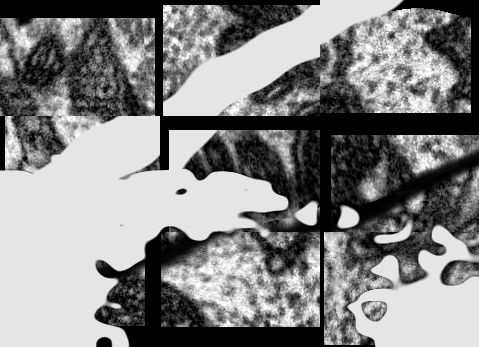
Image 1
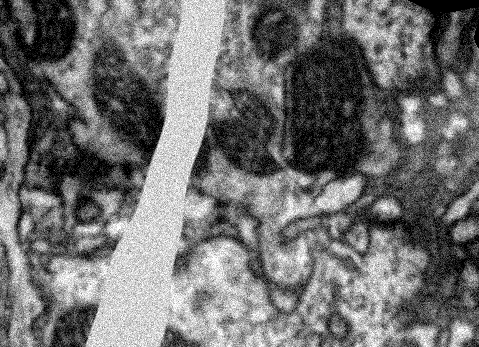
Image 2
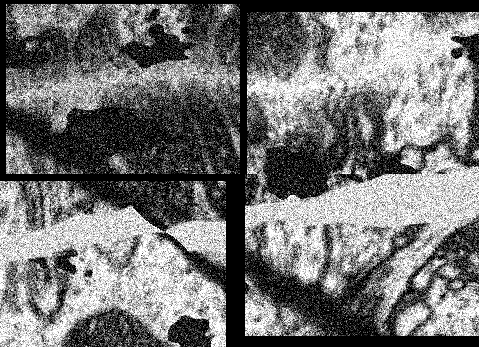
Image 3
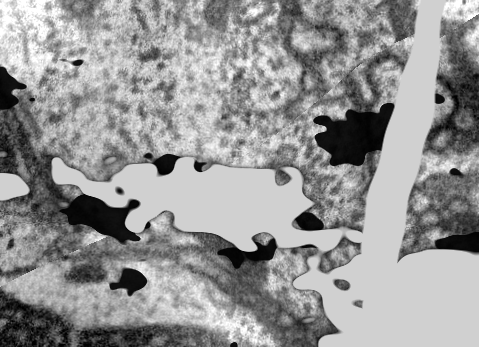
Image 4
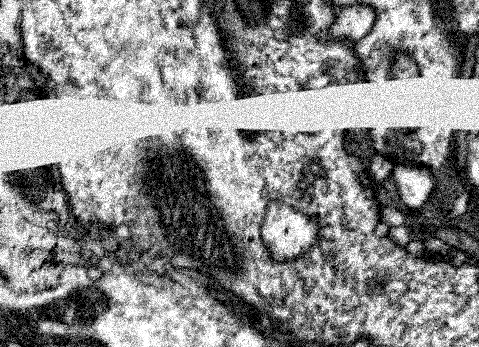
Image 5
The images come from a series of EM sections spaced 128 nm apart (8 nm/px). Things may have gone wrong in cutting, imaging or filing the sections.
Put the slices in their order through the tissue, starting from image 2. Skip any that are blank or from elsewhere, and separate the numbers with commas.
2, 1, 3, 5, 4

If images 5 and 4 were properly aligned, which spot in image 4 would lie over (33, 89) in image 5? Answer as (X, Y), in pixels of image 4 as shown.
(2, 124)

